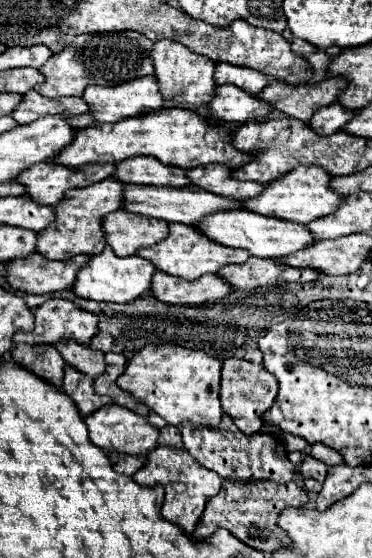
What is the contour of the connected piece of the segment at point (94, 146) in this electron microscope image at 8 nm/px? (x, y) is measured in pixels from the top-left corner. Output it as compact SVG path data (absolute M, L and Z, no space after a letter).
M161 108L113 124L91 124L83 130L77 130L75 140L71 140L71 146L63 148L63 152L59 152L59 156L55 156L53 162L67 164L67 168L75 168L75 166L85 166L95 162L119 164L121 160L133 156L153 156L167 166L177 166L183 170L205 166L211 162L235 170L243 166L247 160L251 160L251 156L233 148L231 138L223 134L219 126L207 124L207 120L197 116L195 112L183 108Z

